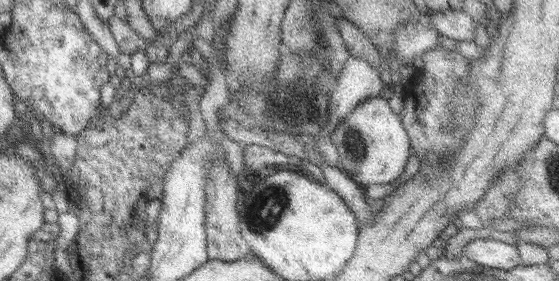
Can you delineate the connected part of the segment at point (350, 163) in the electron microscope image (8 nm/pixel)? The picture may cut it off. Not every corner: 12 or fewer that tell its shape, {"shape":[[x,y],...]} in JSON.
{"shape":[[378,95],[329,132],[338,168],[363,189],[392,183],[411,156]]}

